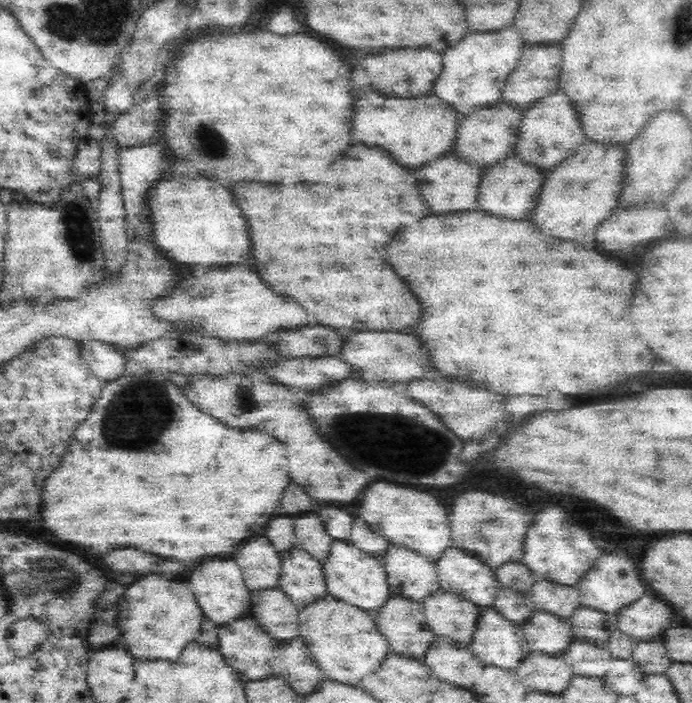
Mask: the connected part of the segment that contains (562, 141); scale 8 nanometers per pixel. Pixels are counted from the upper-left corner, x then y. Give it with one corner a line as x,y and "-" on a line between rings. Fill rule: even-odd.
561,85
552,92
530,103
525,112
520,131
520,142
515,152
523,154
526,161
551,170
554,166
570,157
580,146
587,142
588,132
585,129
583,114
576,106
575,100

